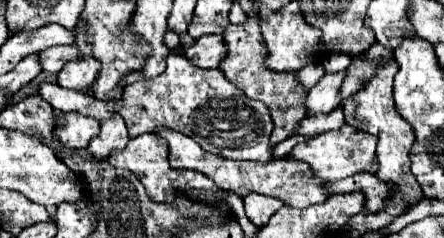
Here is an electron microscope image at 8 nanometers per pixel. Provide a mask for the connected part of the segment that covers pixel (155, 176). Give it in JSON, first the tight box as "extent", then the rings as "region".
{"extent":[108,134,234,222],"region":[[[142,134],[136,138],[130,138],[126,148],[122,148],[122,152],[114,152],[108,158],[110,164],[114,164],[116,168],[126,168],[130,172],[134,172],[148,196],[156,202],[172,202],[174,206],[182,208],[184,216],[198,216],[198,218],[206,218],[208,222],[226,222],[228,216],[234,216],[232,210],[222,202],[218,188],[212,180],[208,180],[204,174],[194,172],[194,170],[170,170],[168,164],[168,146],[160,136],[154,134]]]}

